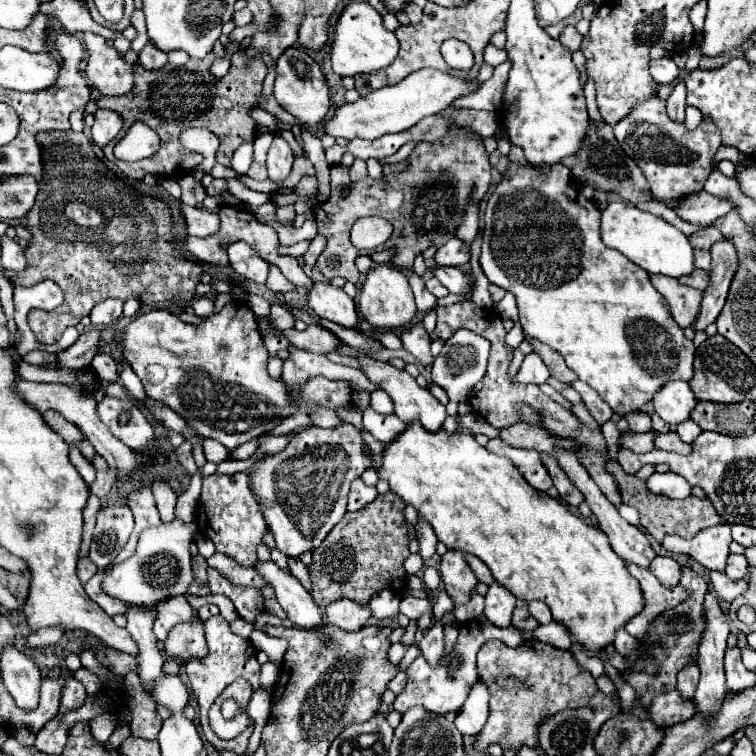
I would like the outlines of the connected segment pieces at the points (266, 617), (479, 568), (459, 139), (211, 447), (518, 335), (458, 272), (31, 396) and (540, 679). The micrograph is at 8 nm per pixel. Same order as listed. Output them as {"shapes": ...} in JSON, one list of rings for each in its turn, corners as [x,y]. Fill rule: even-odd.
{"shapes":[[[[264,612],[264,614],[260,614],[260,618],[256,618],[256,622],[254,622],[254,630],[264,632],[264,626],[280,626],[280,622],[282,622],[280,618],[276,618],[276,616]]],[[[468,554],[466,558],[468,558],[468,564],[470,564],[470,568],[474,570],[474,574],[476,574],[476,578],[478,578],[480,582],[486,582],[486,584],[492,584],[492,582],[494,582],[494,578],[492,578],[488,566],[484,566],[484,562],[480,562],[480,560],[478,560],[476,556],[472,556],[472,554]]],[[[452,128],[442,142],[434,144],[418,144],[406,160],[406,168],[394,176],[382,176],[380,180],[364,178],[360,182],[352,182],[350,194],[342,196],[342,184],[348,184],[348,166],[336,164],[330,166],[330,198],[322,204],[314,206],[314,218],[318,222],[318,234],[326,238],[326,248],[318,256],[318,270],[324,278],[342,276],[348,282],[358,282],[358,270],[354,260],[358,256],[372,256],[376,252],[384,252],[394,248],[392,262],[398,268],[412,268],[414,258],[426,248],[440,248],[444,242],[454,238],[456,226],[460,224],[460,214],[464,214],[464,206],[468,206],[468,198],[476,204],[484,198],[490,188],[492,166],[488,162],[488,154],[484,150],[482,140],[476,134],[462,132]],[[362,216],[382,216],[392,222],[392,236],[378,248],[358,250],[350,242],[350,228]],[[336,254],[340,258],[338,268],[328,266],[328,258]]],[[[204,440],[204,456],[208,462],[214,462],[214,464],[220,464],[226,460],[228,456],[228,450],[224,446],[220,446],[220,442],[212,442],[212,440]]],[[[516,322],[514,328],[512,328],[512,330],[508,332],[508,336],[506,336],[506,344],[510,344],[512,348],[516,348],[516,346],[520,346],[522,340],[524,340],[524,330],[522,330],[520,322]]],[[[436,266],[434,276],[452,292],[452,294],[470,294],[474,290],[474,280],[462,268],[444,268]]],[[[18,380],[16,386],[18,386],[18,392],[20,392],[30,404],[34,404],[40,412],[56,410],[56,412],[60,412],[68,422],[72,422],[74,426],[78,426],[80,432],[82,432],[82,436],[84,436],[84,438],[94,446],[94,450],[108,462],[108,466],[114,468],[114,470],[118,470],[118,476],[120,476],[120,478],[124,478],[126,474],[130,474],[132,470],[136,470],[136,468],[140,468],[140,466],[144,466],[144,460],[146,460],[146,458],[144,458],[142,454],[130,450],[128,446],[124,446],[124,444],[122,444],[118,438],[114,438],[112,432],[100,422],[100,418],[98,418],[98,414],[96,414],[96,398],[94,398],[94,394],[84,396],[84,394],[72,390],[70,386],[64,386],[64,384],[38,384],[38,382],[28,382],[28,380]]],[[[498,640],[486,642],[478,652],[478,674],[490,690],[490,716],[474,744],[480,752],[484,752],[492,742],[510,750],[520,750],[522,746],[536,748],[544,720],[560,710],[586,706],[592,694],[598,692],[592,674],[580,666],[568,650],[536,640],[528,640],[516,648],[504,646]]]]}

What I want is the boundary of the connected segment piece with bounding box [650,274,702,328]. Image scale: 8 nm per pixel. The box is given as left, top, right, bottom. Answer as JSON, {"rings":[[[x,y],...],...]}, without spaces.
{"rings":[[[650,276],[654,288],[666,298],[672,316],[676,318],[678,326],[690,328],[692,322],[696,322],[698,312],[700,312],[700,302],[702,302],[702,292],[690,286],[680,284],[676,278],[668,276]]]}

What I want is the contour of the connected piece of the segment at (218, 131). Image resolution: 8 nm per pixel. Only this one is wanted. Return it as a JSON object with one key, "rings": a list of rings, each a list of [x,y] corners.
{"rings":[[[236,52],[232,56],[232,66],[228,76],[214,80],[210,76],[210,66],[214,62],[214,54],[208,54],[204,60],[190,58],[182,68],[166,64],[160,70],[146,70],[140,62],[136,62],[134,78],[136,84],[132,92],[124,96],[102,96],[98,100],[100,108],[116,110],[124,118],[124,130],[128,130],[136,120],[150,126],[160,136],[160,150],[146,160],[140,162],[120,162],[114,158],[112,150],[104,148],[106,158],[116,164],[128,178],[142,180],[148,172],[154,172],[162,178],[174,178],[188,174],[196,164],[202,162],[202,156],[196,152],[188,152],[180,144],[180,134],[186,128],[206,128],[220,138],[218,164],[230,166],[234,150],[244,142],[254,142],[258,136],[258,124],[250,116],[252,108],[260,106],[258,94],[262,92],[262,82],[268,74],[268,66],[258,58],[252,64],[246,64],[244,52]]]}

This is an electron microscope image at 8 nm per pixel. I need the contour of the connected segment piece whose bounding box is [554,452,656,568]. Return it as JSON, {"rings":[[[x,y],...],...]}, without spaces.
{"rings":[[[556,452],[554,456],[558,458],[560,466],[566,470],[568,478],[570,478],[570,480],[576,484],[576,488],[584,494],[584,498],[586,498],[590,510],[596,514],[596,518],[598,518],[598,522],[600,522],[600,530],[604,530],[604,532],[608,534],[612,550],[614,550],[614,552],[616,552],[616,554],[618,554],[626,564],[636,564],[636,566],[640,566],[640,568],[648,568],[650,562],[656,558],[656,554],[654,554],[650,542],[646,540],[644,532],[642,532],[640,528],[628,524],[628,522],[618,514],[616,506],[614,506],[612,502],[608,502],[608,498],[600,492],[600,488],[596,486],[596,482],[590,478],[588,470],[584,470],[584,466],[580,464],[580,460],[578,460],[574,454],[570,454],[570,452]]]}

